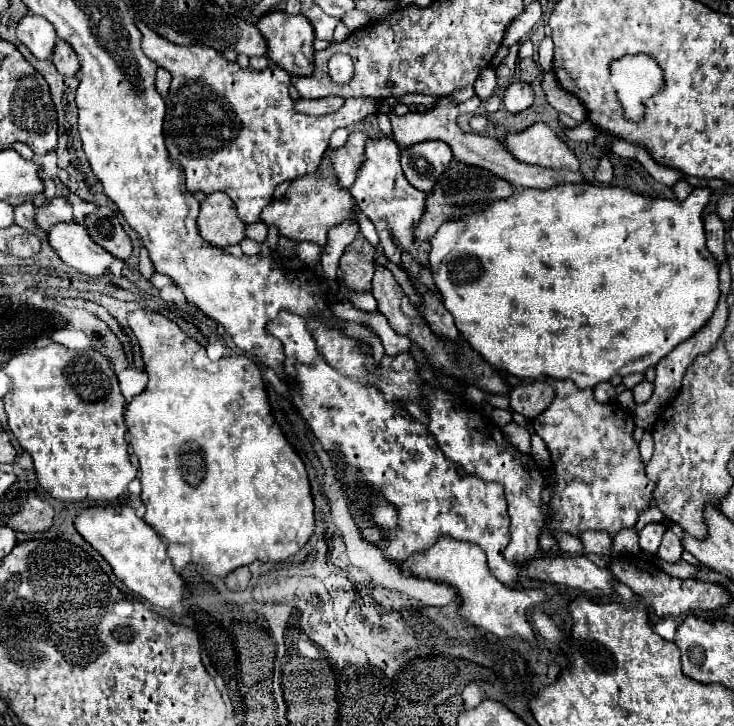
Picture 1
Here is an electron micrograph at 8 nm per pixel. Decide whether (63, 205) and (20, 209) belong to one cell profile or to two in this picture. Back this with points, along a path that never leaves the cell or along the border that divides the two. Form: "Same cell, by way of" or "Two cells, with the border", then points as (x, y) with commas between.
Two cells, with the border (36, 208), (34, 211), (34, 223), (38, 225), (38, 227), (41, 230), (48, 232)

